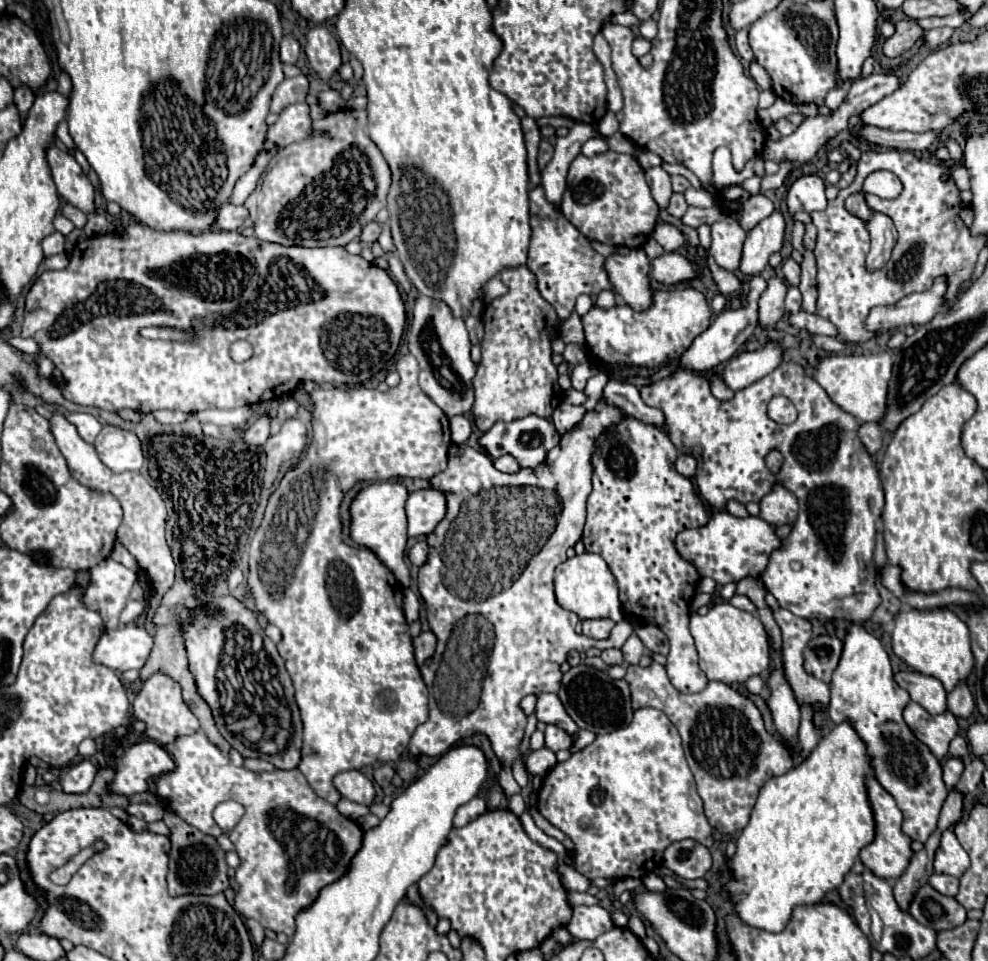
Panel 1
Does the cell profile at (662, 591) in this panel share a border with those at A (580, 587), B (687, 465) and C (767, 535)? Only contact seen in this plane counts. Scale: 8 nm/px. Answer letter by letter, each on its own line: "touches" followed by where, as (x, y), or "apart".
A: touches (614, 579)
B: touches (677, 470)
C: touches (677, 549)

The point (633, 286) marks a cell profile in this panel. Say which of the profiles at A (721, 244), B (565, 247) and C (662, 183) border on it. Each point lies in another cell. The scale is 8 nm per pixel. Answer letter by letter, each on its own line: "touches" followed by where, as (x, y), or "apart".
A: apart
B: touches (607, 274)
C: apart

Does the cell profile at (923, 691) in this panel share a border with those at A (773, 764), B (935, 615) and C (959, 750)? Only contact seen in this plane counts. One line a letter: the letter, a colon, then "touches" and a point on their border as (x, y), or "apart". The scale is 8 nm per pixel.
A: apart
B: touches (931, 676)
C: apart

